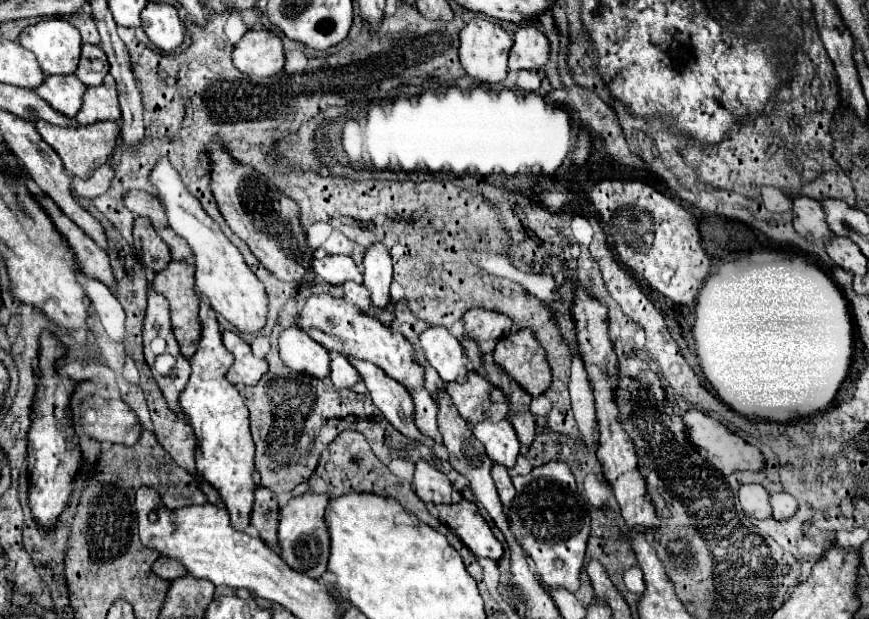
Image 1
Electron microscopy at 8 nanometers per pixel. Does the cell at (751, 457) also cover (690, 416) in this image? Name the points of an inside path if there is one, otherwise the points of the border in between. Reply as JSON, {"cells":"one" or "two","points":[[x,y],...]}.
{"cells":"one","points":[[718,446]]}

